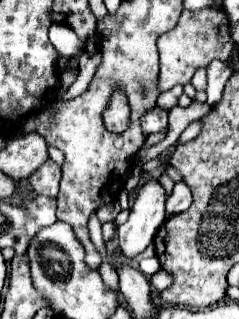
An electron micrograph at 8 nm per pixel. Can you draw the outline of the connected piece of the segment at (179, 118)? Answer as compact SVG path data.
M195 101L186 108L182 108L179 105L172 108L168 112L169 130L166 138L162 142L159 142L144 151L140 151L137 157L137 163L142 165L174 145L190 123L203 118L210 110L211 107L207 103L199 104Z

